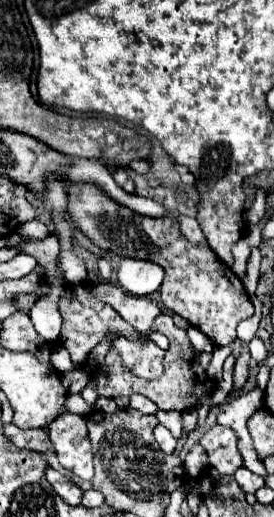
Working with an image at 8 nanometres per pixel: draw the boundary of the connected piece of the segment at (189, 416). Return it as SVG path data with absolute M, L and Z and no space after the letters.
M191 408L182 413L183 417L183 430L187 433L191 433L196 429L198 422L198 412L197 409Z

